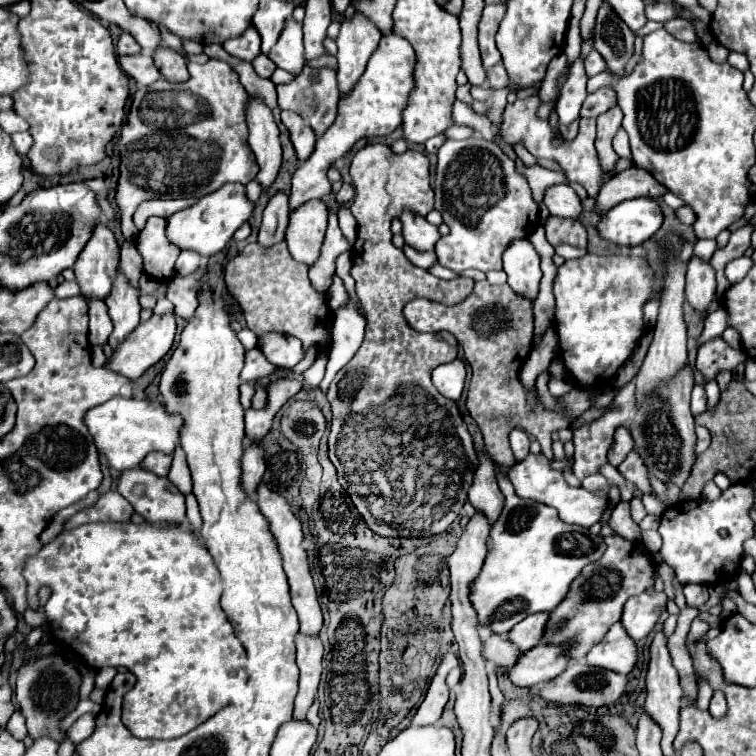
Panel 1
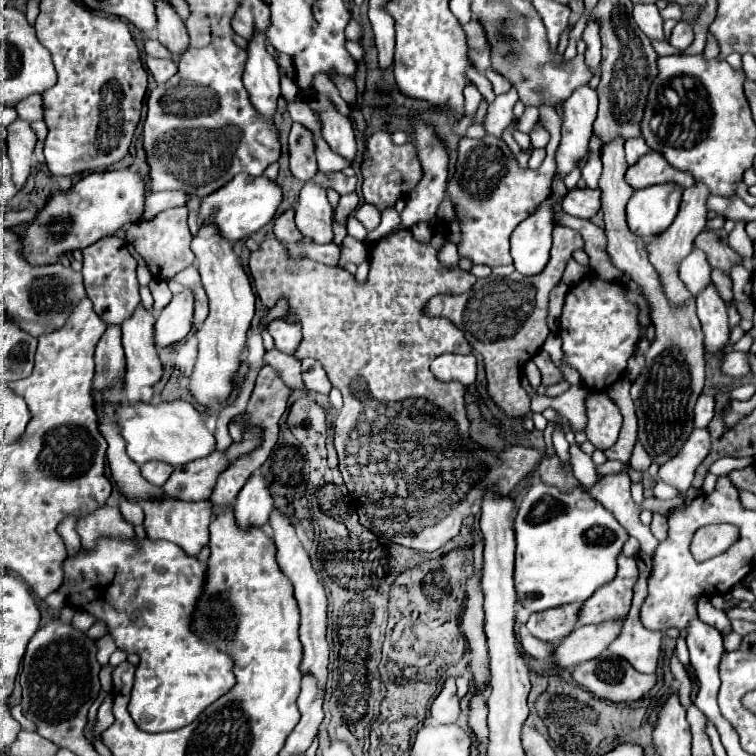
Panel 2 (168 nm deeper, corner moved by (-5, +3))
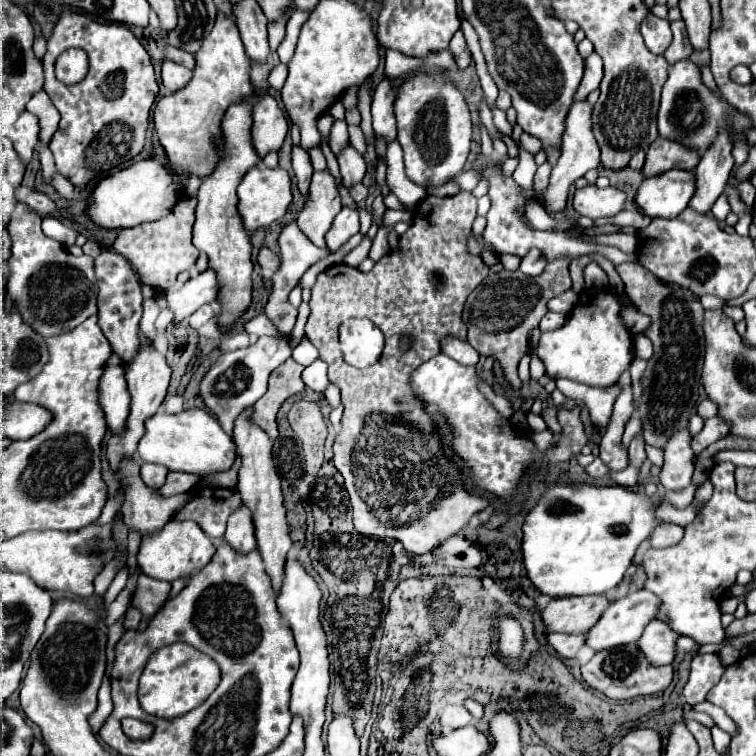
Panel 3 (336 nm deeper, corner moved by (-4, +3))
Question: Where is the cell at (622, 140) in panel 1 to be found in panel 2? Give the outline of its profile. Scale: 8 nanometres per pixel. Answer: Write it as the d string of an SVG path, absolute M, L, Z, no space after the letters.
M639 137L639 139L629 139L629 141L625 143L625 159L627 159L629 165L637 163L637 159L639 159L641 155L645 155L647 151L649 151L649 147L647 147L647 143L645 143L643 137Z

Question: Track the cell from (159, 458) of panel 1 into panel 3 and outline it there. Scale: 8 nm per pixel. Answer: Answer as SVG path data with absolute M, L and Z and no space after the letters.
M144 463L142 469L140 469L142 481L144 481L148 487L154 487L154 489L160 489L160 487L166 483L166 475L168 475L168 469L162 467L162 465Z

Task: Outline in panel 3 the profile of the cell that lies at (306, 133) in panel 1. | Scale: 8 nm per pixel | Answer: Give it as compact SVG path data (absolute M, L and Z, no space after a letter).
M298 145L292 147L292 169L294 169L296 179L298 179L298 189L306 197L314 169L310 163L310 155L306 151L302 151L302 147L298 147Z

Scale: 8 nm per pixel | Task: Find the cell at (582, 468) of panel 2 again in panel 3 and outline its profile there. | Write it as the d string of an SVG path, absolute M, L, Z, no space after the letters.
M626 467L622 471L614 471L608 475L608 479L616 485L622 485L622 487L632 487L636 485L636 477L638 477L638 469L636 467Z

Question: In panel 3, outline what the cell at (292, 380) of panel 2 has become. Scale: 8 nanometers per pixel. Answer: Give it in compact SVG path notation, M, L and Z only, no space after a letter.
M316 359L312 365L308 365L302 371L302 381L308 389L322 393L328 385L328 377L326 377L326 363L322 363L320 359Z

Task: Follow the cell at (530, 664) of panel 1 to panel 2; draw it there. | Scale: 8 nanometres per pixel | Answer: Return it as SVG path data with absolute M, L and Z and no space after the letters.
M623 619L577 627L555 649L555 655L553 655L555 663L559 667L571 667L599 657L619 637L621 627L623 627Z

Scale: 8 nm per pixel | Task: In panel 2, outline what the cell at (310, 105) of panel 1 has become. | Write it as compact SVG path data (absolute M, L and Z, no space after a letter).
M317 95L317 99L309 101L309 107L323 121L321 135L325 137L329 147L333 151L337 151L339 155L345 155L345 159L353 163L353 159L357 155L353 123L347 117L343 117L341 113L337 113L335 107L331 105L331 101L327 97L323 97L323 95Z

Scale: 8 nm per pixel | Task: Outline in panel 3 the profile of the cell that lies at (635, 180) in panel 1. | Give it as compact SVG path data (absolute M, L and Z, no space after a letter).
M656 139L646 153L646 161L640 173L644 177L656 177L670 169L694 171L698 161L698 151L686 151L686 147L678 147L678 143L670 143L668 139Z

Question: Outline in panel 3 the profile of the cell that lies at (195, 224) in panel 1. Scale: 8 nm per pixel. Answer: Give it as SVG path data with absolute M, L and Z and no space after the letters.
M252 167L242 183L238 185L238 213L242 217L242 225L246 231L256 231L262 227L268 227L276 219L284 217L288 205L292 201L292 187L290 187L290 175L284 169L258 169Z

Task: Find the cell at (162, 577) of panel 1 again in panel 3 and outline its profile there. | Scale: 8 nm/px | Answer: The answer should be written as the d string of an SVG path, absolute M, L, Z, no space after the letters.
M188 643L164 645L150 655L140 675L138 701L148 715L154 715L160 719L176 719L196 709L200 703L204 703L218 687L220 679L222 679L222 671L210 655L196 651Z

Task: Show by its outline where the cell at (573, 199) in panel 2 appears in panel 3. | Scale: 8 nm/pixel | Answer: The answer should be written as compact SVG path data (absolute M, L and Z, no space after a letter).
M586 185L584 189L578 189L574 195L574 211L590 219L610 217L622 209L624 199L624 191L616 187L600 189L596 185Z

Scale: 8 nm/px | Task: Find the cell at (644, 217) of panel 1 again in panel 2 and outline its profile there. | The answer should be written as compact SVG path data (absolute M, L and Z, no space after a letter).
M677 183L651 185L635 191L627 205L629 229L639 237L655 237L663 233L675 219L681 203L683 187Z

